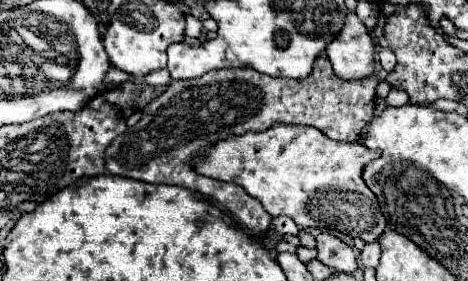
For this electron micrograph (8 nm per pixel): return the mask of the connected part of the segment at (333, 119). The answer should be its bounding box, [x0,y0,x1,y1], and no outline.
[105,55,379,235]

